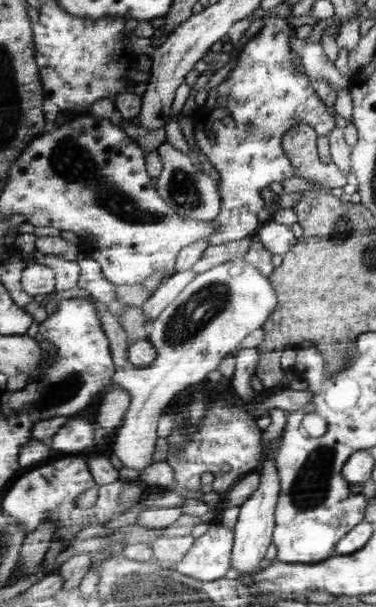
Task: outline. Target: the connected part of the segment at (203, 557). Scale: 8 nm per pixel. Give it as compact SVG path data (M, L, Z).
M211 523L207 533L194 540L189 554L177 565L167 568L206 582L231 575L234 531L222 523Z

